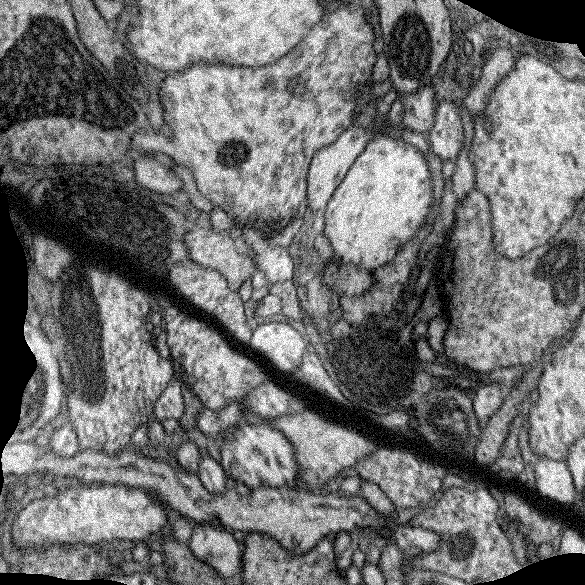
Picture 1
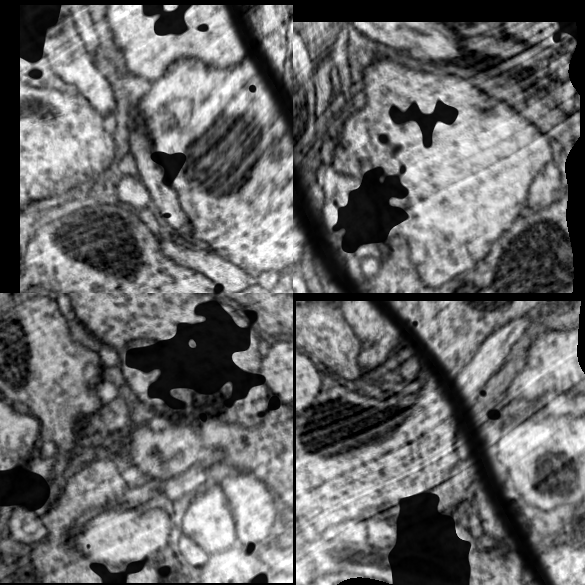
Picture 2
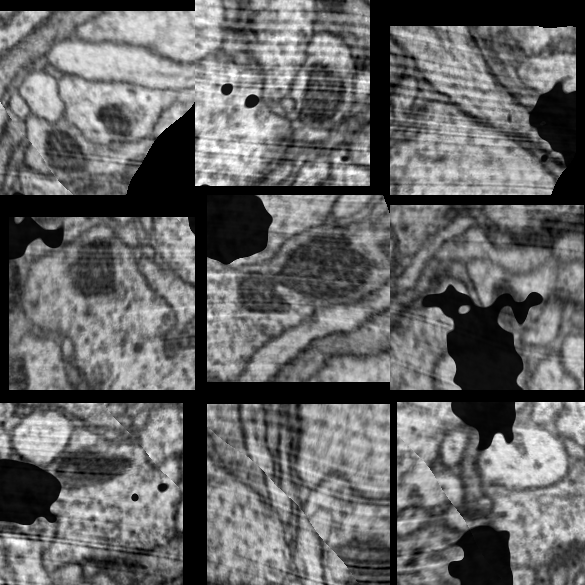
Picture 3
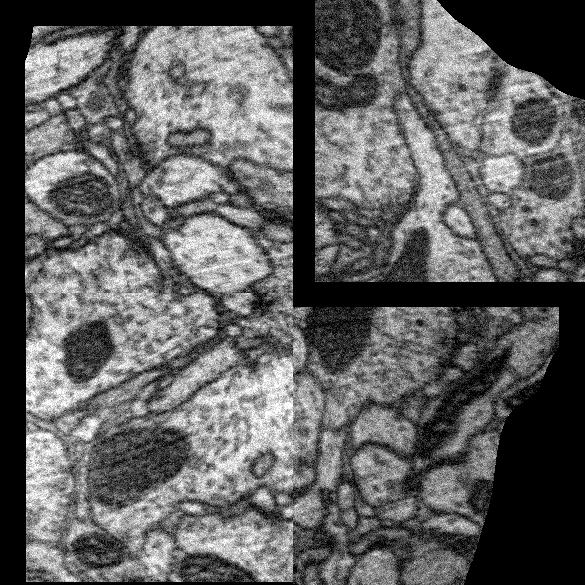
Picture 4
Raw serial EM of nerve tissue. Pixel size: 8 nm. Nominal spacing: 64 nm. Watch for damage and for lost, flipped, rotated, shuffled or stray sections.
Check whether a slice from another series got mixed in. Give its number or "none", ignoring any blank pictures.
none

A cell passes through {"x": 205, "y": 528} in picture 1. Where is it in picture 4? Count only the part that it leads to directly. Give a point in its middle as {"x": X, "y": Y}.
{"x": 447, "y": 523}

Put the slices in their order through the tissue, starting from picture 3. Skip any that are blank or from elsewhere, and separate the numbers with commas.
3, 2, 4, 1

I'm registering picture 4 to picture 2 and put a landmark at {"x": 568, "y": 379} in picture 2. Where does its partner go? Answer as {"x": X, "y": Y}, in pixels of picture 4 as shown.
{"x": 467, "y": 69}

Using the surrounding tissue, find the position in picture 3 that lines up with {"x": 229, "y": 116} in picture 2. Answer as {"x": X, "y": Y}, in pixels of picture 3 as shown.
{"x": 361, "y": 544}

